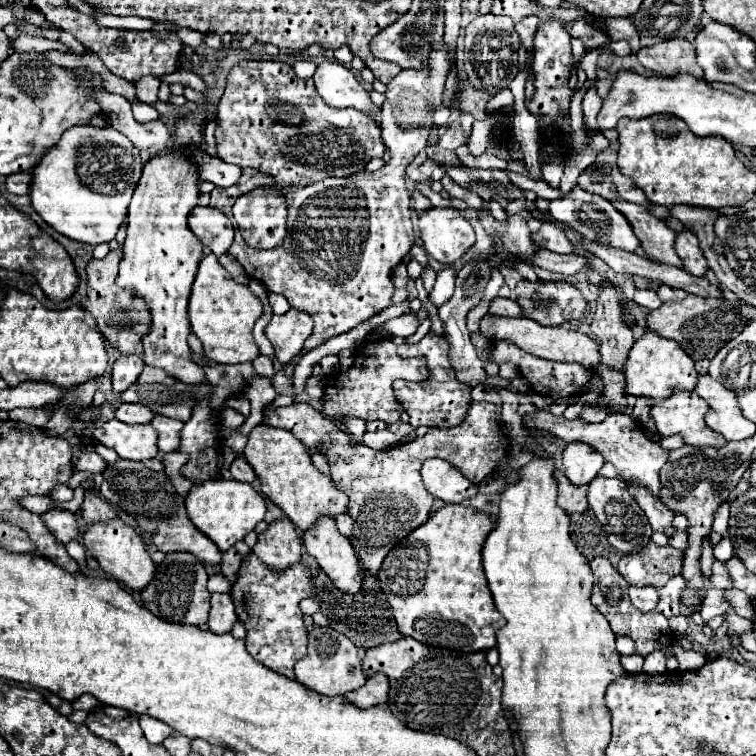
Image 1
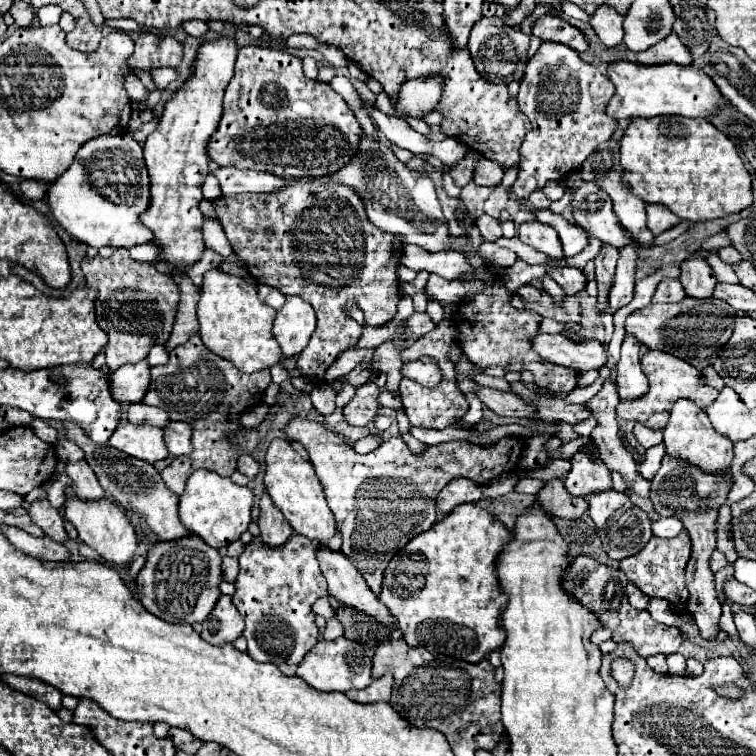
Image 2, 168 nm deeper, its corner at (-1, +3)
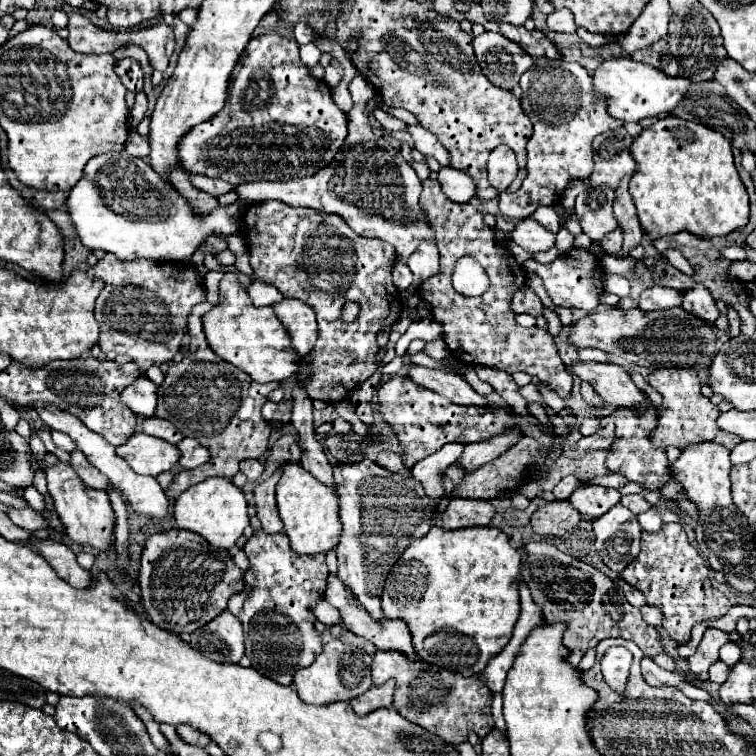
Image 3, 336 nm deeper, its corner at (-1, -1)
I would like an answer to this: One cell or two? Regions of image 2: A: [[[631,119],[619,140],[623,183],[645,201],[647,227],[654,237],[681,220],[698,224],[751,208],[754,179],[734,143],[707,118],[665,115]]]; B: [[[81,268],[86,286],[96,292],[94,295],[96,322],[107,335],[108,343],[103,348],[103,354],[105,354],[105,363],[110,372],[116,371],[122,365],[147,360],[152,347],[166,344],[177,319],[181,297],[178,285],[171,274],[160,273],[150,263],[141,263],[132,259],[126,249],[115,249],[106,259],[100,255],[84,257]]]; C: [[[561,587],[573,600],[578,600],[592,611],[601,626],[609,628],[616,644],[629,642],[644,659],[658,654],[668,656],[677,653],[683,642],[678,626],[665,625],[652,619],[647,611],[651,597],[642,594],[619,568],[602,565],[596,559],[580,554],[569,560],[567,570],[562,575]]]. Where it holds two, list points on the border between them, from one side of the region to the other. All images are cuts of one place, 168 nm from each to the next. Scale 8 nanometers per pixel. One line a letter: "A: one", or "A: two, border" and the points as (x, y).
A: two, border (646, 204), (663, 204), (680, 220)
B: one
C: two, border (628, 581), (626, 585), (628, 601), (635, 608), (646, 610)

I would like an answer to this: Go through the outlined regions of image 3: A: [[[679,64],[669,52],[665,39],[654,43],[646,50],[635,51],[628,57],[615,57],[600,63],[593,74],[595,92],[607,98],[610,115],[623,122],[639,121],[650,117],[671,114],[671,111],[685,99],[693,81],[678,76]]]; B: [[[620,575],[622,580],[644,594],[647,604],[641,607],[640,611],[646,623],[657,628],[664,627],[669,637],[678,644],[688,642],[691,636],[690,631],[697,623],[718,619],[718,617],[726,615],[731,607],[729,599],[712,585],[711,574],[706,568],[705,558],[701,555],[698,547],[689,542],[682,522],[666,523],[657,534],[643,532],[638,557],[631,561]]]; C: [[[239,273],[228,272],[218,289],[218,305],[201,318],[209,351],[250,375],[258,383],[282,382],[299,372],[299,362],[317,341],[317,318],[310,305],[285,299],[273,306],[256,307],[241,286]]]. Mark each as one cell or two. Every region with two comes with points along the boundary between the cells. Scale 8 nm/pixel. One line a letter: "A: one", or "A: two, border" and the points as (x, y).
A: two, border (631, 56), (633, 60), (650, 64), (667, 74), (677, 76)
B: two, border (646, 604), (655, 606), (662, 613), (663, 626)
C: two, border (273, 306), (274, 314), (285, 329), (292, 348), (301, 357)

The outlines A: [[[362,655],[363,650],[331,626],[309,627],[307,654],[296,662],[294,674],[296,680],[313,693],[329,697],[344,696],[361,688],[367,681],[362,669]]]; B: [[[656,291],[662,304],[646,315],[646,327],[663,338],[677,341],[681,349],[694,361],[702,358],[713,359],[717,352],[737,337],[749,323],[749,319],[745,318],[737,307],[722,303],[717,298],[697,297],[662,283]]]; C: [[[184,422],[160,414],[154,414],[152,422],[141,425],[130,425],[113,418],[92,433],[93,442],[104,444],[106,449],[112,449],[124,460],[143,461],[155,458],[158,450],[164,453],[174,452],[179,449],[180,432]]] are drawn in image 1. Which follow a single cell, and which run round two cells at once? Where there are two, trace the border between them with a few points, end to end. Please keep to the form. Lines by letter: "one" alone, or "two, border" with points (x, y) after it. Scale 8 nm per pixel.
A: one
B: two, border (690, 294), (680, 300), (662, 302)
C: two, border (150, 422), (157, 435), (158, 449)

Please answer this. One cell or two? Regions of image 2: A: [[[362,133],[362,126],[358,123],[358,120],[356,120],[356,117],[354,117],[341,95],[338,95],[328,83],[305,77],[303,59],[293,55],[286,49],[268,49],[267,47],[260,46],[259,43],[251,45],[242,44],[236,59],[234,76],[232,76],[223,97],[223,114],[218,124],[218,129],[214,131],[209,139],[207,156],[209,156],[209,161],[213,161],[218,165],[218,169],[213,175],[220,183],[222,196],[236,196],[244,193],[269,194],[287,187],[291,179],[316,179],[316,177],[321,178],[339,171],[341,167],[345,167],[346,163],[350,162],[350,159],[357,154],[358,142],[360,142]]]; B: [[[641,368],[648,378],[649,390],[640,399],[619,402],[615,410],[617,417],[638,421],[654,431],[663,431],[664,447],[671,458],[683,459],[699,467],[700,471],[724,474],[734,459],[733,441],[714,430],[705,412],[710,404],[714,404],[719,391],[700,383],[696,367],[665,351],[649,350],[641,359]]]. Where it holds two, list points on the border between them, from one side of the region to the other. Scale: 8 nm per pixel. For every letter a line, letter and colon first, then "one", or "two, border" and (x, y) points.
A: two, border (218, 168), (220, 166), (235, 166), (241, 169), (262, 170), (288, 180)
B: two, border (704, 411), (687, 398), (679, 398), (671, 406), (668, 420), (663, 430)

